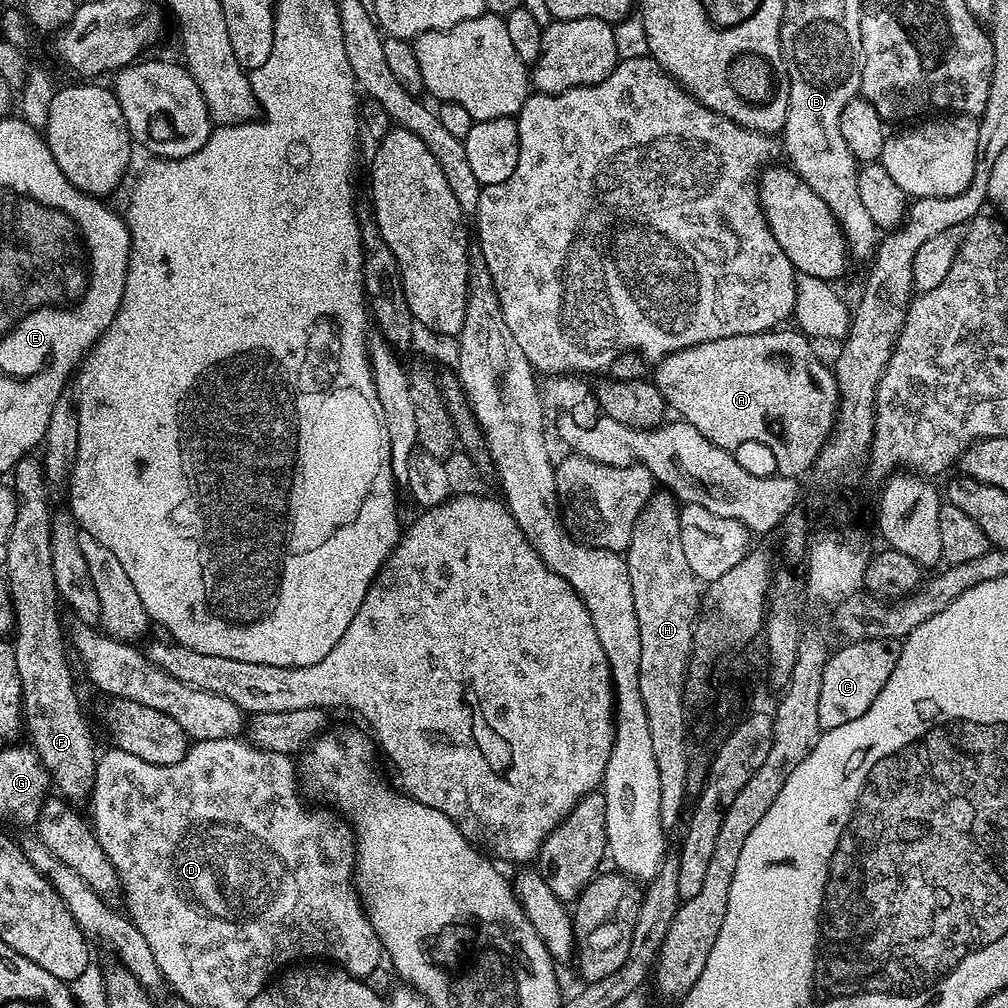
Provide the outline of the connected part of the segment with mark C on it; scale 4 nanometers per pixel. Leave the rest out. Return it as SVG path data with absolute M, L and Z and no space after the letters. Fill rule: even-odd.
M853 639L853 644L829 655L822 670L822 690L818 694L818 722L821 729L843 726L848 720L860 717L874 706L878 690L886 686L890 674L894 674L900 657L900 640Z

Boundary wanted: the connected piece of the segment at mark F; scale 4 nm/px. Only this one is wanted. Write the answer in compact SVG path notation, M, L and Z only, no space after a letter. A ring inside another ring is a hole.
M29 454L14 465L10 473L10 487L16 493L16 517L10 530L10 542L6 544L6 562L2 566L2 572L8 582L8 595L14 615L14 637L16 636L14 647L24 699L26 736L28 732L29 738L32 739L29 740L31 747L35 748L38 758L44 763L55 791L57 788L60 791L57 793L69 802L87 801L91 797L96 777L98 747L96 748L92 742L92 734L88 730L84 712L80 709L80 696L76 693L76 684L72 681L72 668L68 665L66 628L60 625L60 616L56 613L58 597L52 561L54 508L48 505L50 485L44 476L44 466L39 455Z

